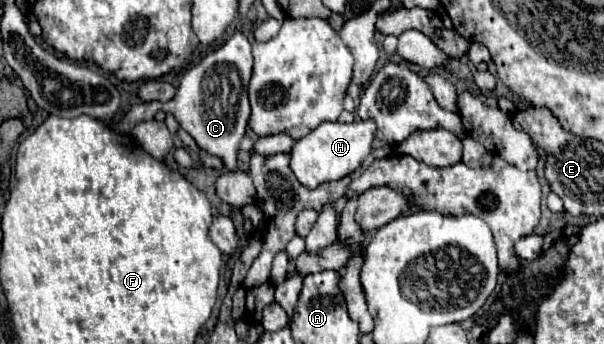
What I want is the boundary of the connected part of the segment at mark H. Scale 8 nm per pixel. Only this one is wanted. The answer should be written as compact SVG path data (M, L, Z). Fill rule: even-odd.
M359 120L351 124L341 122L321 122L311 134L299 138L291 146L291 170L295 172L297 180L307 186L315 188L323 182L339 180L347 174L353 174L371 152L371 142L375 138L375 122Z

